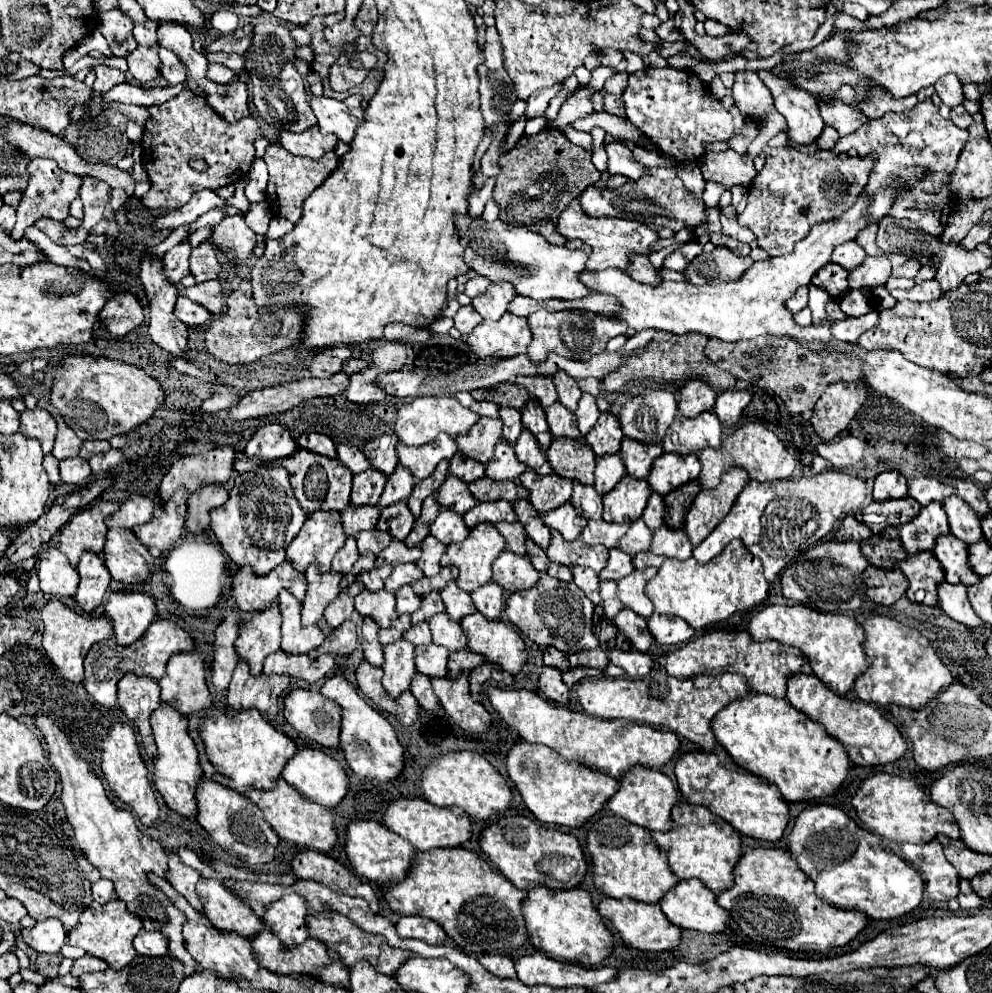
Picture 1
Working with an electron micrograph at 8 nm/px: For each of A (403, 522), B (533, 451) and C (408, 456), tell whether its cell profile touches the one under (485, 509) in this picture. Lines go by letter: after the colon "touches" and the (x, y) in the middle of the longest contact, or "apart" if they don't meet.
A: apart
B: apart
C: apart

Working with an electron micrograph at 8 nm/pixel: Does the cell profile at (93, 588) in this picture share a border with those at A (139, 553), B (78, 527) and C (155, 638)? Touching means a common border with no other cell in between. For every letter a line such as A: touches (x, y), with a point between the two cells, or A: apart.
A: touches (106, 567)
B: touches (84, 551)
C: apart

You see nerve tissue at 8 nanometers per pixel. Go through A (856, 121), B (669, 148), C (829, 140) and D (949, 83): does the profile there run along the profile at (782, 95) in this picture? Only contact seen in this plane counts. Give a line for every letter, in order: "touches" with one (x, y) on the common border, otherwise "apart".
A: touches (819, 113)
B: apart
C: touches (819, 134)
D: apart

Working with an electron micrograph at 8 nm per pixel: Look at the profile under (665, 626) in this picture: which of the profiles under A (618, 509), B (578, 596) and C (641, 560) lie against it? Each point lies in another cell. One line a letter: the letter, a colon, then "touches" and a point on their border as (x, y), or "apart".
A: apart
B: apart
C: apart

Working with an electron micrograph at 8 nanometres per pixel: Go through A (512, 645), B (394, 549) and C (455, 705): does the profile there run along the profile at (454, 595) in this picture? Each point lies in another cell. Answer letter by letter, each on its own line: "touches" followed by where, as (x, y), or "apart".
A: touches (467, 615)
B: apart
C: apart

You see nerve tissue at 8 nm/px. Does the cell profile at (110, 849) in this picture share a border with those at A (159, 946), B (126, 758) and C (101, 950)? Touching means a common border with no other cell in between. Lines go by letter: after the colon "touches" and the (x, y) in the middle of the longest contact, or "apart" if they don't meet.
A: touches (163, 935)
B: touches (131, 811)
C: touches (131, 911)

